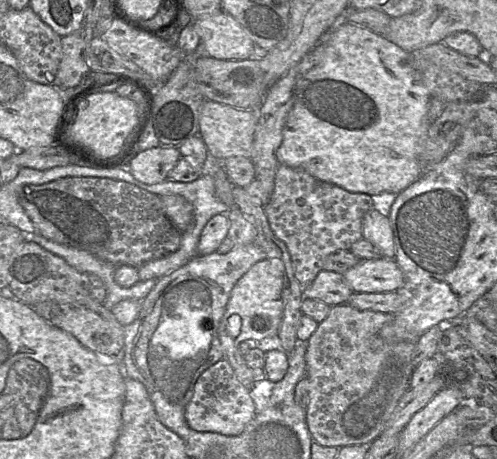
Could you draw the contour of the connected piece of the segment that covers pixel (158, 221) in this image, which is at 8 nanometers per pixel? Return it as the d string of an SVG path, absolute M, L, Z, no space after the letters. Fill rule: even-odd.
M66 177L41 185L26 185L19 202L34 223L37 233L53 242L86 251L114 266L142 265L176 252L182 233L166 216L160 197L125 181L102 177Z

